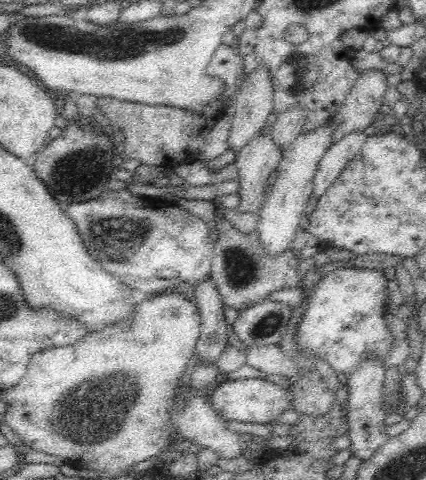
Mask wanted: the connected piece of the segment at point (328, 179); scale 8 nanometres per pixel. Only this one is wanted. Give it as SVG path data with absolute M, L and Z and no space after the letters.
M369 131L351 132L326 149L314 175L312 196L320 200L326 194L348 162L360 152L368 135Z

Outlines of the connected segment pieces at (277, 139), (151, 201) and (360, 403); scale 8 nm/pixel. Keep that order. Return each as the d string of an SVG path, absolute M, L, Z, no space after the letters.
M290 107L277 115L276 122L270 130L272 143L278 145L280 151L284 152L302 133L304 122L306 122L306 111L302 107Z
M127 189L105 191L97 198L65 207L68 217L76 223L88 253L104 270L134 288L143 298L175 292L182 283L196 286L211 274L213 242L204 220L174 203L156 198L133 196Z
M362 361L356 370L347 376L347 393L349 396L348 411L348 434L351 452L368 461L368 458L376 452L376 449L387 440L387 426L384 423L386 416L385 403L383 401L382 386L385 368L380 361Z

